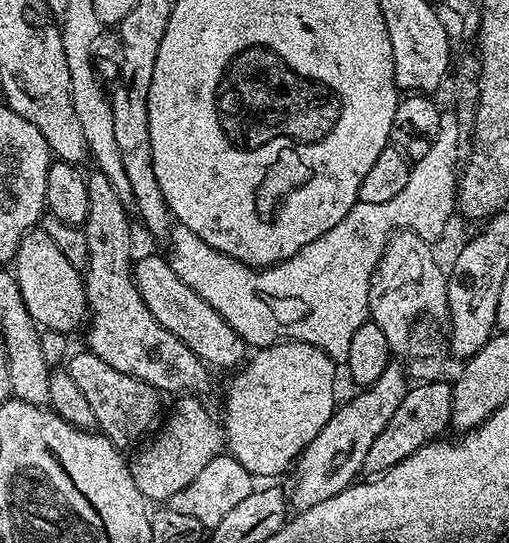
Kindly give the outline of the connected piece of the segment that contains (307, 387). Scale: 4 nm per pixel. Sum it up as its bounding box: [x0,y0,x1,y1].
[224,339,338,478]

